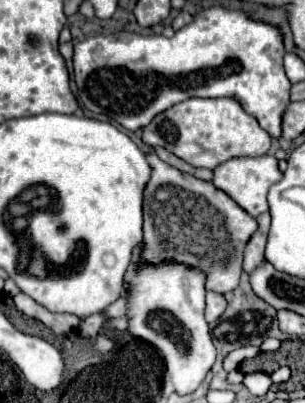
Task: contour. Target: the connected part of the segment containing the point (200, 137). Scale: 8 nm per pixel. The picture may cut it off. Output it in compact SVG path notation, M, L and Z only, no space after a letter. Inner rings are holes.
M191 97L159 113L145 129L143 141L149 147L165 147L173 155L191 163L193 167L215 169L229 157L257 157L265 155L271 147L271 137L257 119L243 111L235 99L199 99Z

